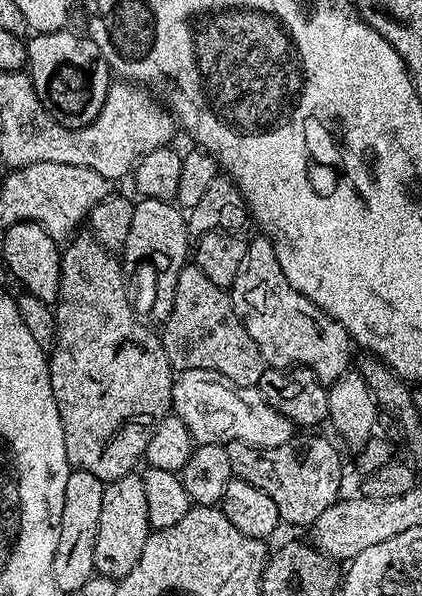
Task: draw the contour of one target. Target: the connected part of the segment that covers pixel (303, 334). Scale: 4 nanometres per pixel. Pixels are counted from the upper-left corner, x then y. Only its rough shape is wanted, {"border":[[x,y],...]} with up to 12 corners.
{"border":[[268,237],[228,294],[266,366],[326,383],[349,333],[295,291]]}

